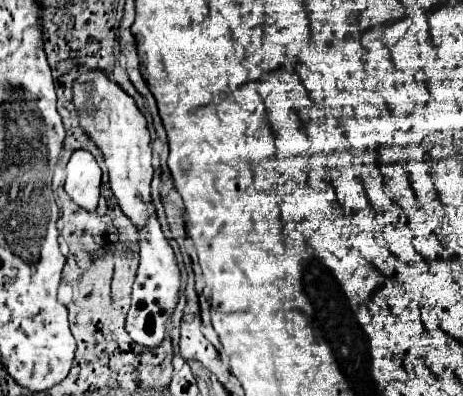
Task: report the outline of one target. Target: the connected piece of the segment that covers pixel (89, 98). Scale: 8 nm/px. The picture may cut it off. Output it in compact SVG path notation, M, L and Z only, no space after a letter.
M85 70L79 80L75 80L73 88L73 104L79 112L79 126L81 130L97 144L103 152L107 172L109 172L109 186L115 198L119 200L121 210L131 218L131 222L141 228L145 226L147 216L151 210L147 204L151 202L151 146L149 146L149 130L143 112L137 108L135 100L117 84L113 82L107 72Z

